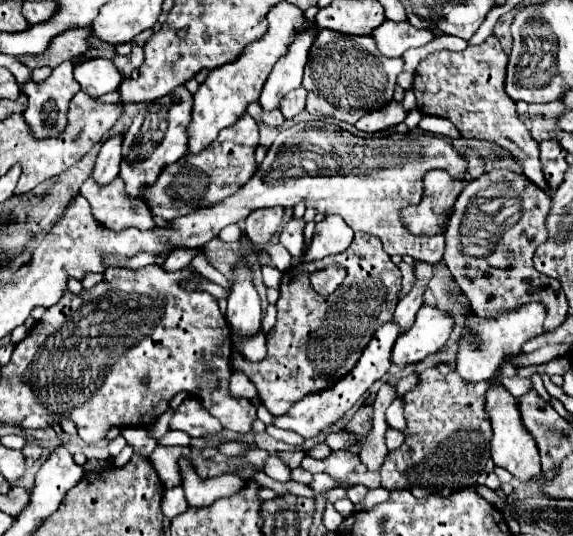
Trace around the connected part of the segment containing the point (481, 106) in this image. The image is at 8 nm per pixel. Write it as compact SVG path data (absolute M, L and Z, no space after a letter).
M488 36L482 44L468 46L462 52L438 50L428 54L414 72L412 90L418 100L418 110L448 118L466 138L484 138L510 150L510 154L522 162L524 176L546 190L548 186L538 160L538 142L518 120L516 104L504 94L506 62L508 56L496 36Z

